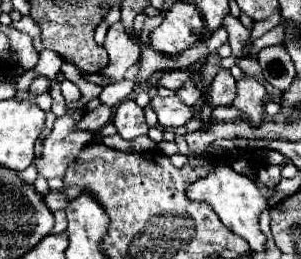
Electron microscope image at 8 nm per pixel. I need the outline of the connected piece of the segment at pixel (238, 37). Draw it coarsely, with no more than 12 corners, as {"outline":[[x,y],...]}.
{"outline":[[227,16],[223,26],[229,32],[233,58],[245,58],[243,48],[251,30],[237,18]]}

